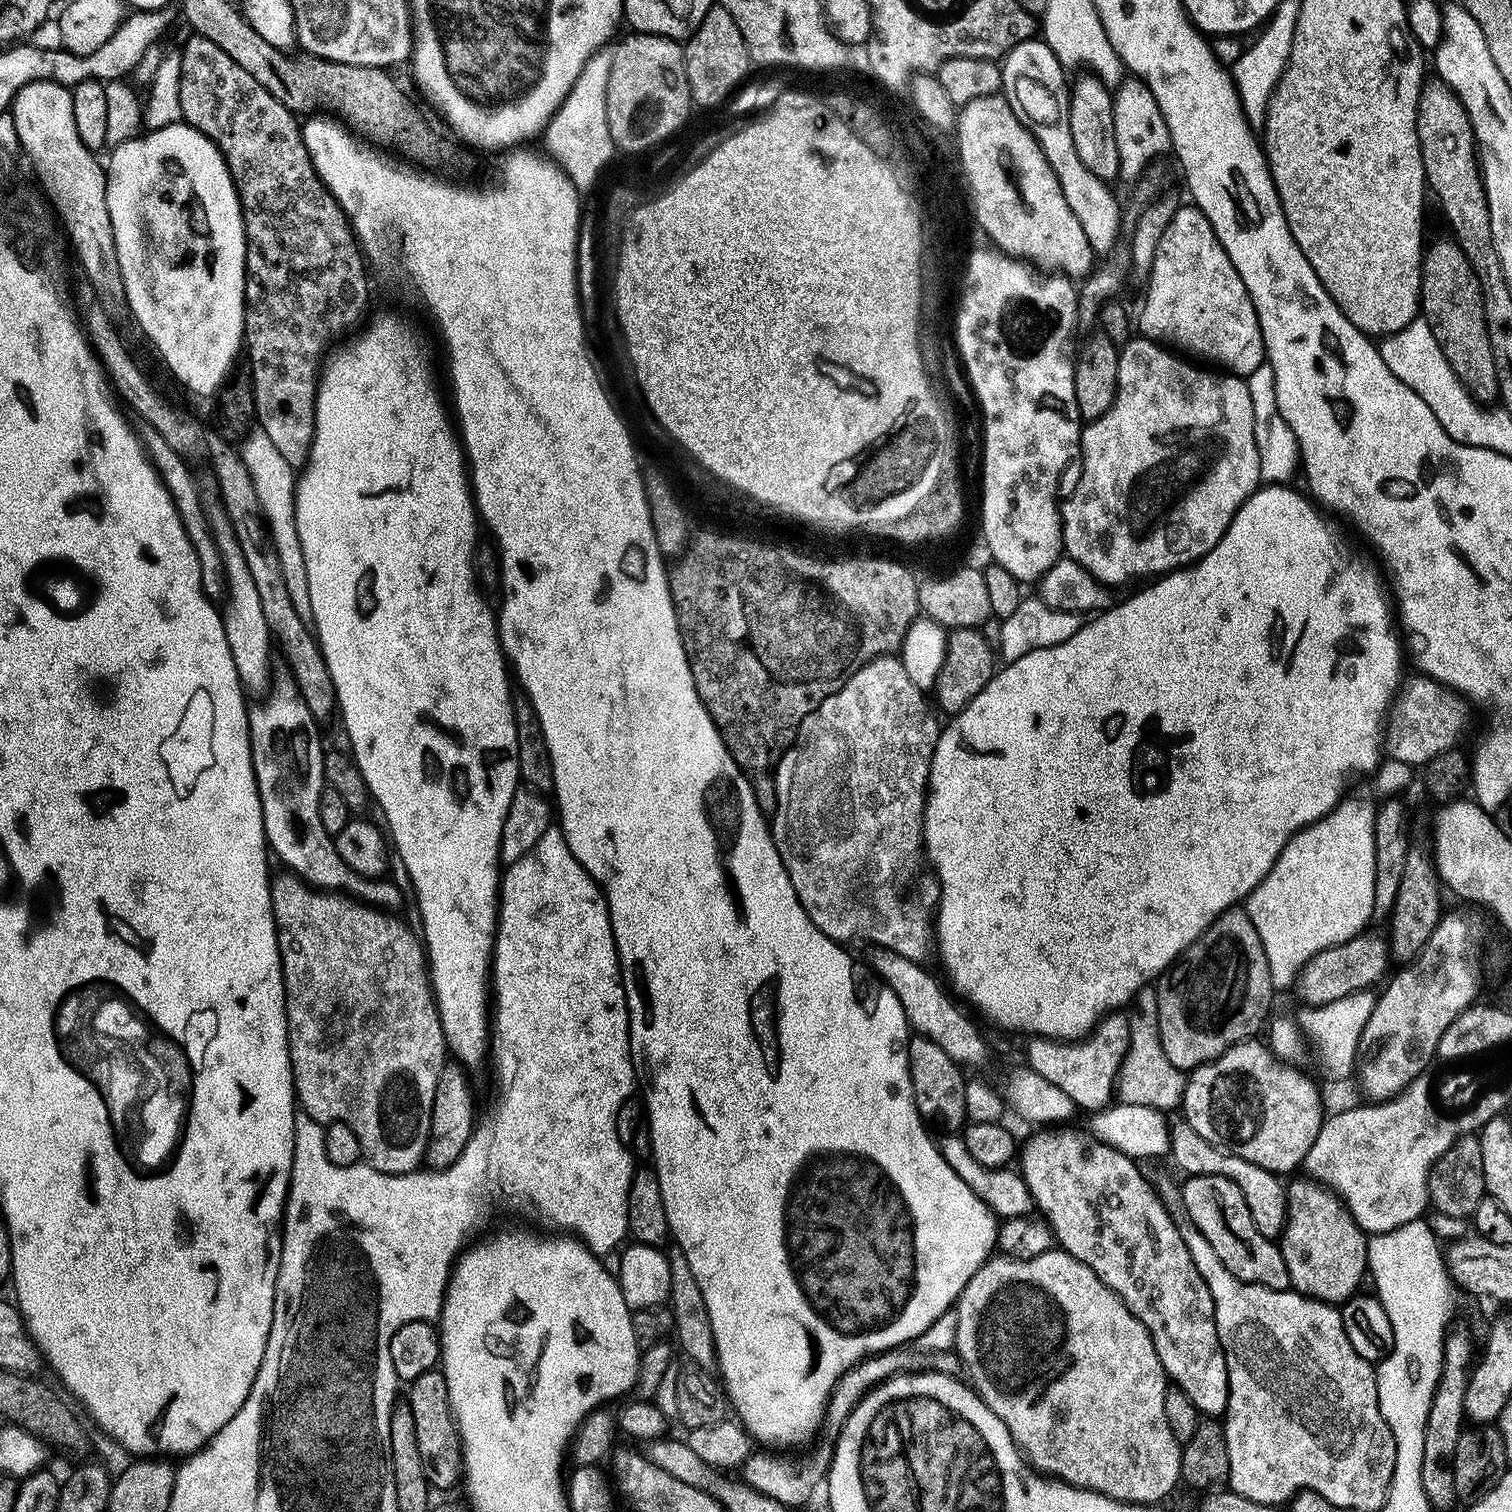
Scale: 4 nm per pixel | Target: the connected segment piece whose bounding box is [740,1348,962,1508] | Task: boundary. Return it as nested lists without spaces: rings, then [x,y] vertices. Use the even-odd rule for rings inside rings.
[[[890,1349],[886,1352],[865,1357],[840,1375],[838,1382],[832,1388],[820,1427],[820,1435],[822,1434],[826,1441],[813,1450],[812,1456],[807,1462],[794,1461],[790,1458],[782,1457],[785,1455],[778,1455],[774,1452],[770,1453],[766,1450],[762,1454],[754,1452],[741,1465],[740,1474],[742,1475],[740,1476],[743,1482],[764,1495],[782,1501],[787,1506],[799,1508],[800,1505],[806,1503],[813,1496],[816,1488],[820,1487],[821,1489],[825,1485],[828,1468],[832,1464],[833,1450],[835,1448],[833,1443],[840,1436],[840,1432],[844,1428],[844,1424],[847,1422],[850,1414],[856,1409],[858,1402],[865,1396],[869,1388],[876,1387],[899,1372],[922,1370],[926,1367],[929,1367],[931,1371],[948,1375],[957,1375],[961,1371],[962,1365],[955,1351],[947,1350],[933,1351],[931,1354],[926,1352],[913,1354],[908,1349]]]

